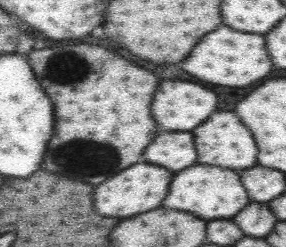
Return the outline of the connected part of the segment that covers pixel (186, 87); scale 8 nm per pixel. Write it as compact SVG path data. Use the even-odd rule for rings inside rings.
M162 81L150 103L150 117L162 131L192 131L198 123L210 117L216 109L216 95L196 83L188 81Z

